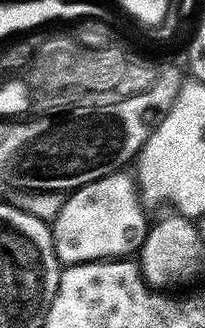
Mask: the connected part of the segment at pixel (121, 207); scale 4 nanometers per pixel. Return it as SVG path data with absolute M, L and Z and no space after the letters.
M119 171L71 193L58 218L51 223L52 241L61 265L100 263L133 257L145 244L150 227L142 210L142 198L135 177Z

